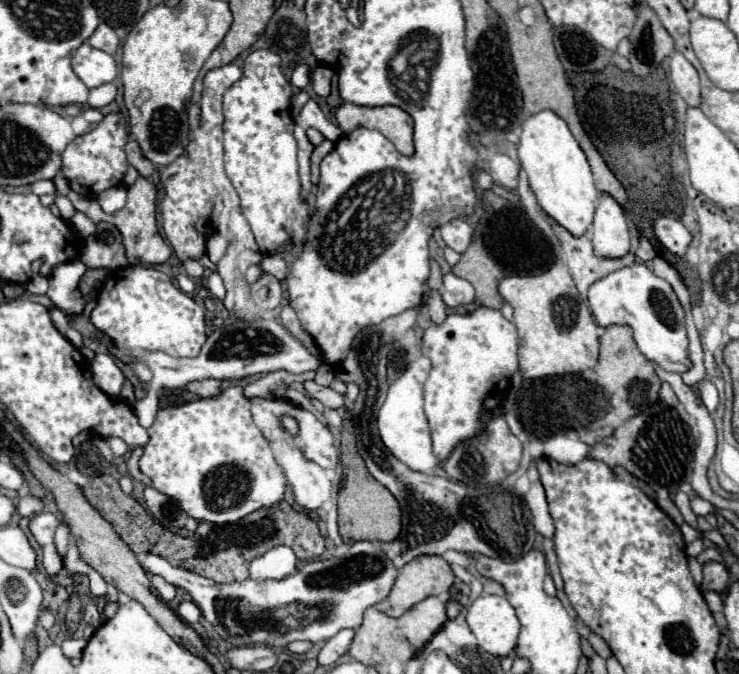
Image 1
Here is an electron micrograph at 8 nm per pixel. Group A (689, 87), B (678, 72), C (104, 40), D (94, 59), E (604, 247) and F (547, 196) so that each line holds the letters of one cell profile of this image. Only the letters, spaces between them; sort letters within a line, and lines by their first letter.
A B
C
D
E
F

